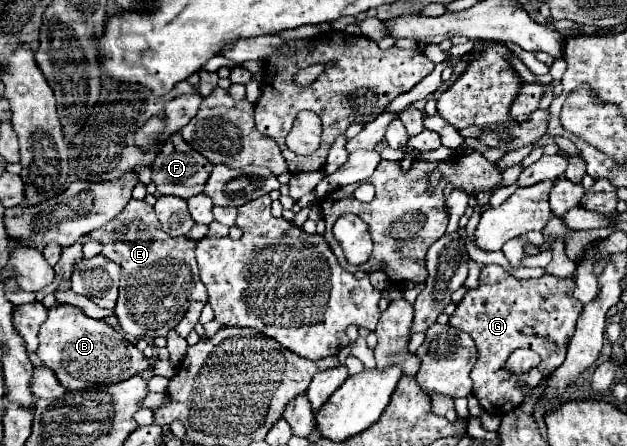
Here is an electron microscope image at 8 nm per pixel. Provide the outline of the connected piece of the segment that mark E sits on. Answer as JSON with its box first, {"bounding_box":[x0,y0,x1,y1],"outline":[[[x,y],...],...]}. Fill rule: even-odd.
{"bounding_box":[97,199,207,341],"outline":[[[131,199],[127,207],[105,225],[105,229],[109,235],[99,229],[97,239],[103,241],[101,255],[121,267],[115,315],[127,335],[145,341],[165,337],[183,319],[191,301],[207,301],[205,285],[197,273],[195,241],[163,233],[151,205]]]}

